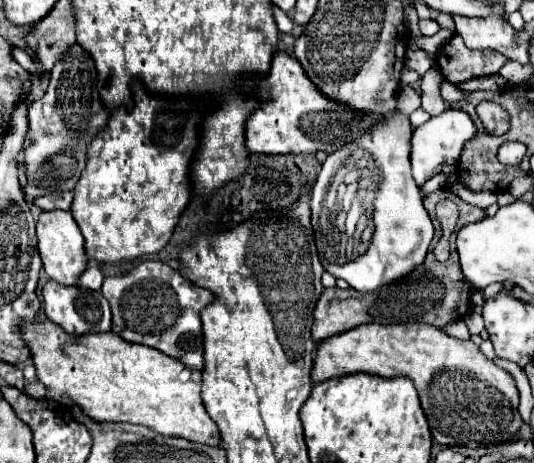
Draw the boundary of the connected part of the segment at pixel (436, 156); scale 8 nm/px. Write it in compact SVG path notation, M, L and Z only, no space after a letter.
M446 109L442 115L432 117L424 125L416 127L412 135L412 175L416 185L422 187L430 177L438 175L444 165L458 165L462 147L470 137L474 137L474 133L474 121L468 117L468 113L456 109Z

